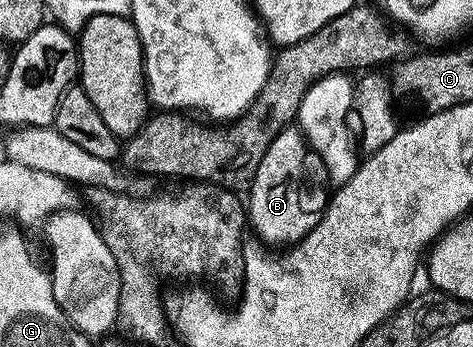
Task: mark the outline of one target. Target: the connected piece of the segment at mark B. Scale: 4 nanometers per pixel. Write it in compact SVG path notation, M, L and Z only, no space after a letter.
M297 127L281 131L273 139L273 147L265 151L261 167L249 190L249 225L255 228L260 242L267 247L294 247L321 223L329 204L329 182L323 160L311 150L311 145Z

